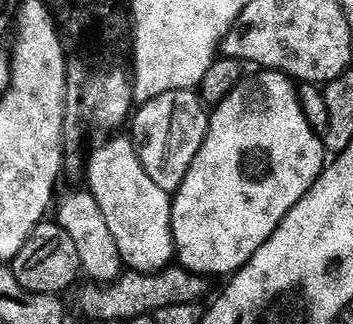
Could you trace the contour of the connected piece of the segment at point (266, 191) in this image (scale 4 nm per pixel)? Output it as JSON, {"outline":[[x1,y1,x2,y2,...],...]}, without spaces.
{"outline":[[260,70,255,74,257,76,249,75,245,78,221,104,217,104,211,109,212,121,208,124,208,133,205,136,203,133,196,149,194,162,190,166,182,186,174,194,172,201,172,237,176,243,175,259,178,261,179,267,185,268,187,272,193,272,194,275,205,278,213,278,212,276,228,278,239,272,251,260,252,255,272,237,274,230,278,230,278,226,284,221,286,214,290,214,290,210,294,210,296,203,311,190,314,182,326,167,324,141,312,129,310,122,306,122,306,114,302,114,300,99,296,96,297,85,282,72]]}

